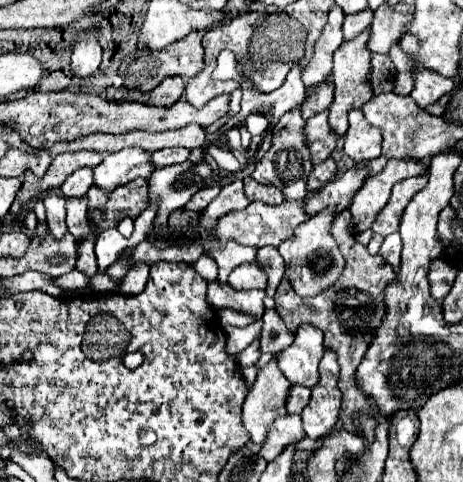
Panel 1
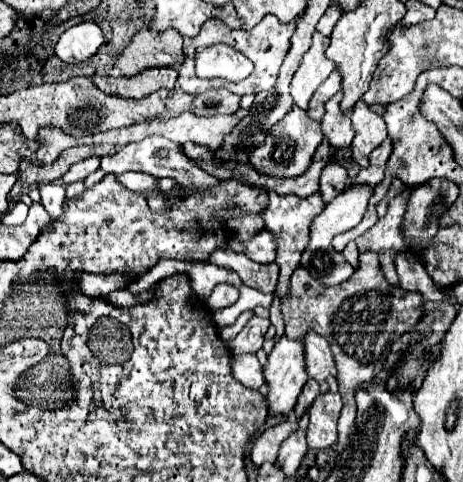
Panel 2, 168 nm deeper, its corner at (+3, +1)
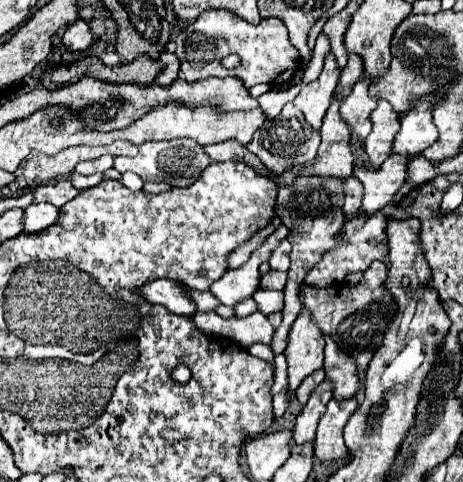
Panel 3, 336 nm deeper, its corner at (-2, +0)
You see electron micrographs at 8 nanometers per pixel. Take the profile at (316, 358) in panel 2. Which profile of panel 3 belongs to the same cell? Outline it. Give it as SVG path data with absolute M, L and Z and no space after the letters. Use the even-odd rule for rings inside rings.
M324 336L324 338L326 338L324 370L326 370L326 376L334 382L334 398L336 400L354 398L362 390L362 380L358 376L356 360L340 352L340 348L336 346L336 342L332 342L330 336Z

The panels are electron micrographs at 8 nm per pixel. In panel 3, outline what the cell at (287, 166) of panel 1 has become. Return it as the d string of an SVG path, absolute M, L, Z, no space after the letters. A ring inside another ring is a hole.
M288 102L276 118L266 120L264 126L256 130L252 142L246 148L252 154L256 154L268 170L272 170L274 174L282 174L286 168L292 168L294 164L302 164L316 158L318 146L320 146L320 132L312 130L312 126L308 126L308 122L304 120L304 114L300 114L300 110L296 110L296 106Z

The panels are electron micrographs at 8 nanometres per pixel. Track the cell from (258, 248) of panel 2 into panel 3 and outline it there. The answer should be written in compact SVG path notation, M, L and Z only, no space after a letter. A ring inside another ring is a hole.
M284 240L270 256L270 268L276 268L276 270L288 270L290 266L290 242Z

